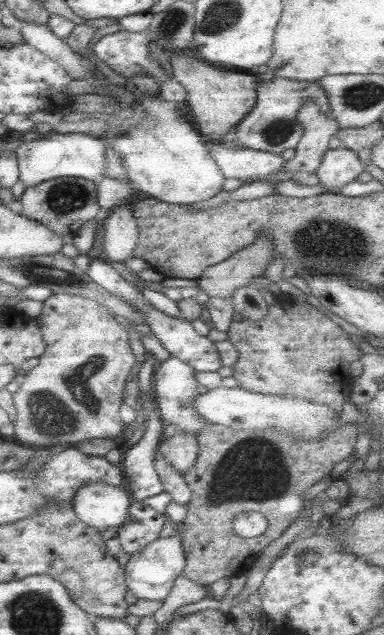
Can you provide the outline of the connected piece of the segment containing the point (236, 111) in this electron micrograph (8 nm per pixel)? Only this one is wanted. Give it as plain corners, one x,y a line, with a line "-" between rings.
189,52
168,54
173,69
173,78
186,89
186,101
190,114
198,125
199,133
208,142
224,142
234,128
256,106
257,85
252,75
240,75
240,71
214,67

